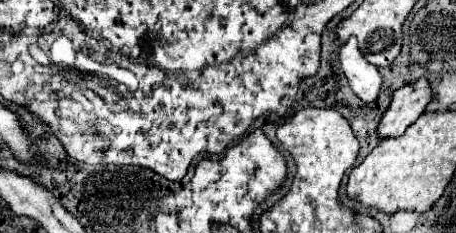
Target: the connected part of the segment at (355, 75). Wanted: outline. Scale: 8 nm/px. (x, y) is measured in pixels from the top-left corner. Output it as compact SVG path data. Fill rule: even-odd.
M349 39L341 51L339 51L339 59L341 59L341 67L343 73L351 85L351 89L365 101L365 103L373 103L379 97L381 85L383 85L383 77L379 75L379 69L373 67L363 53L359 51L357 39Z

